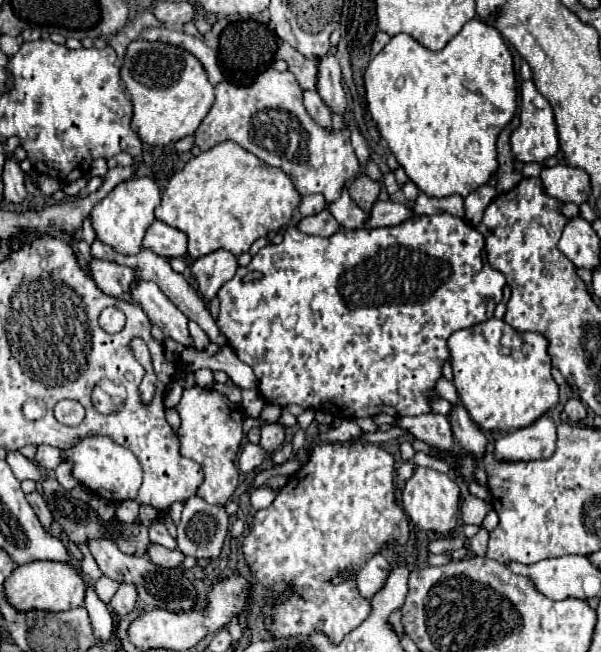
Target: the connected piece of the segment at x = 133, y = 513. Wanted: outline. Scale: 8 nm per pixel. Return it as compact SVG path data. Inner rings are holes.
M123 500L117 504L115 508L115 514L121 522L132 524L137 520L137 514L139 514L139 504L135 500Z

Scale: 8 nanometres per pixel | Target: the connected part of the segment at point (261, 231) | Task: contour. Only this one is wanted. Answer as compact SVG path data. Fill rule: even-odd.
M225 140L199 156L193 156L183 170L179 170L167 184L161 204L155 208L155 218L183 230L189 236L189 256L199 258L219 248L233 252L235 256L249 250L249 246L271 232L281 230L293 214L293 208L301 202L301 194L295 190L291 176L259 160L255 154L243 150L239 144Z

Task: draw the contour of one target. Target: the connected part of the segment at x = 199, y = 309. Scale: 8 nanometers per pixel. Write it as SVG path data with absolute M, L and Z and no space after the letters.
M95 240L95 242L91 244L91 254L93 254L93 258L99 258L99 260L109 260L109 262L115 262L115 264L123 264L123 266L129 266L129 268L137 268L137 270L139 270L139 278L141 278L141 280L151 280L151 282L155 282L155 284L169 296L169 300L173 300L173 304L177 304L177 308L181 308L181 312L185 312L185 316L189 316L189 320L197 320L197 324L201 324L201 328L207 332L207 336L211 338L211 342L219 344L219 346L223 346L223 344L227 342L225 336L221 334L221 330L217 328L215 320L211 318L209 310L205 308L205 302L201 300L201 296L187 284L187 280L183 278L183 274L175 272L175 270L169 266L169 262L167 262L165 258L161 258L161 256L149 252L149 250L141 250L141 252L135 254L135 256L123 256L123 254L119 254L119 252L115 252L111 246L107 246L107 244L99 242L99 240Z

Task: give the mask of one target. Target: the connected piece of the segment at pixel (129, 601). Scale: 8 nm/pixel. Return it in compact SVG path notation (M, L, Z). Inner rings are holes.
M121 584L115 598L109 602L111 610L119 612L121 616L127 616L135 610L135 602L137 602L137 590L133 584Z

